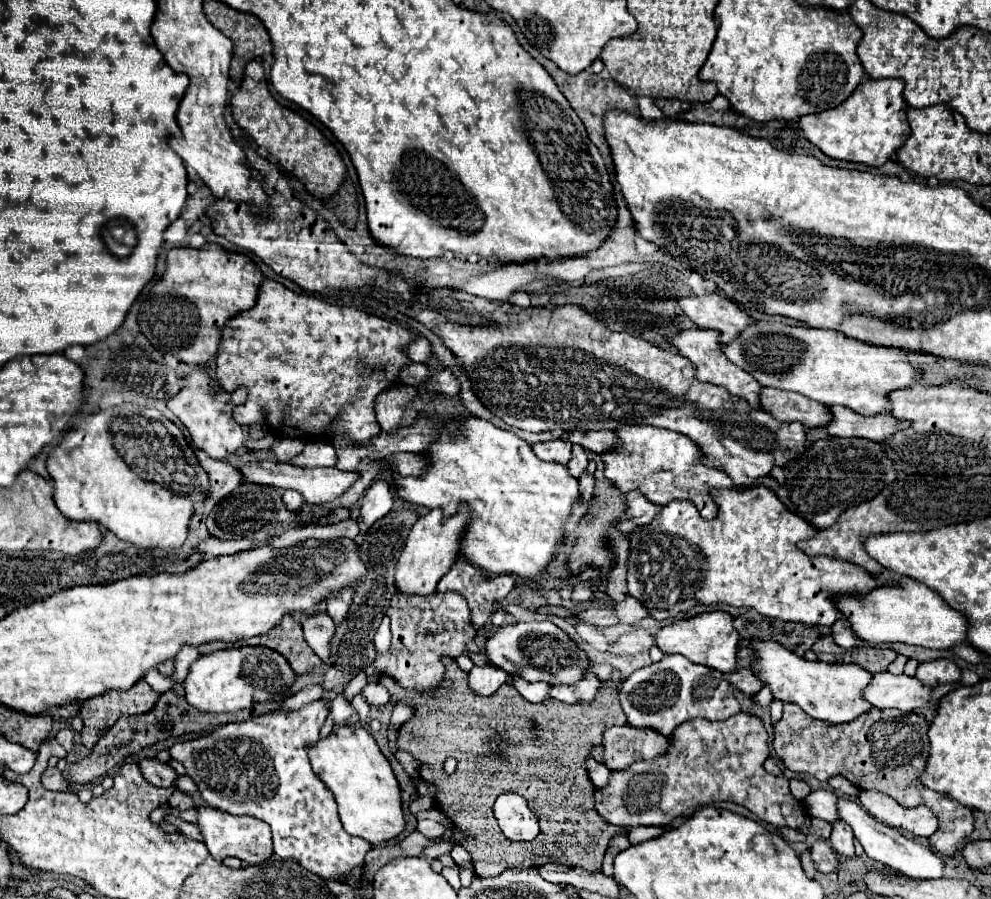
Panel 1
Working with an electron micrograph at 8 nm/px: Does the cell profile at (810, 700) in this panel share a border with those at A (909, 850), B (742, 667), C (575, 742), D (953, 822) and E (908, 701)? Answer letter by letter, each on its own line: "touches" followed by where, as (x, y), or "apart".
A: apart
B: touches (750, 663)
C: apart
D: touches (825, 720)
E: touches (863, 692)

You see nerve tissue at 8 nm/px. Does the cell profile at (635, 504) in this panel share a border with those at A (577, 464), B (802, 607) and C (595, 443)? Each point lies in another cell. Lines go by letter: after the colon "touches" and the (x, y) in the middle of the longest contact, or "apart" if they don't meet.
A: apart
B: touches (650, 521)
C: apart

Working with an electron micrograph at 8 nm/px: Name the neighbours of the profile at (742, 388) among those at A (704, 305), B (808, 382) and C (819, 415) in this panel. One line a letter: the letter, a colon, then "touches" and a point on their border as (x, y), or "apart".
A: touches (714, 330)
B: touches (739, 366)
C: touches (758, 398)

